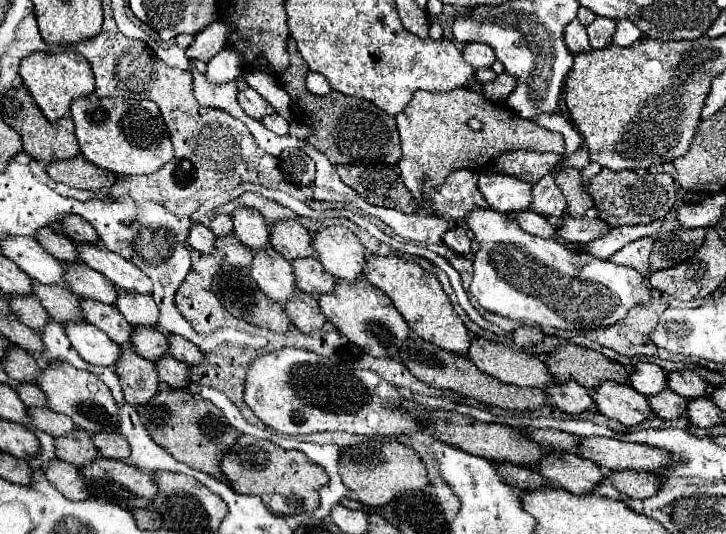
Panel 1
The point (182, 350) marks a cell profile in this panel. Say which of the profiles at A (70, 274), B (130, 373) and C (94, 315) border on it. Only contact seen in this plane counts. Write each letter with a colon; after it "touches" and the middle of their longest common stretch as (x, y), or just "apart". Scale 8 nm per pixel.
A: apart
B: apart
C: apart

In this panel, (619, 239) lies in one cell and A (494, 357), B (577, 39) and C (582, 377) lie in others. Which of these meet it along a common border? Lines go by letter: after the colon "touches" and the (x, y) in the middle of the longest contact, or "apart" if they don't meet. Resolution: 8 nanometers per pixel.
A: apart
B: apart
C: apart

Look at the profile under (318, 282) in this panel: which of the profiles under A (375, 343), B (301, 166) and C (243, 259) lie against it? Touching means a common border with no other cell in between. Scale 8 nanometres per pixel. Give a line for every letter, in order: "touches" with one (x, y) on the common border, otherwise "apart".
A: touches (329, 292)
B: apart
C: apart

